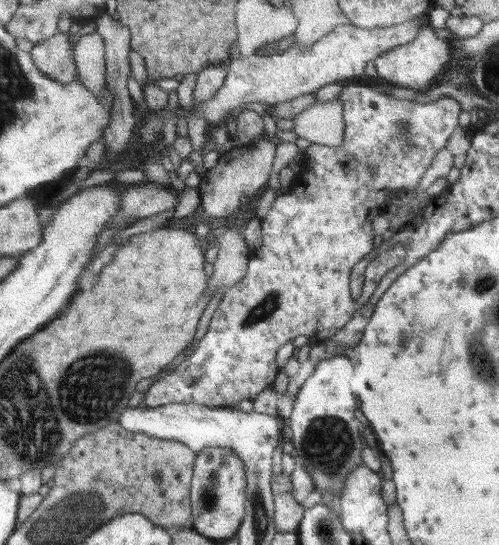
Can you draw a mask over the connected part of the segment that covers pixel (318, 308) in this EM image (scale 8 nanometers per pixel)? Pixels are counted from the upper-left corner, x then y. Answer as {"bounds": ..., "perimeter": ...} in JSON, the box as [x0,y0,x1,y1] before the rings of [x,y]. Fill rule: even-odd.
{"bounds":[145,85,461,408],"perimeter":[[[346,85],[342,87],[338,94],[342,101],[342,119],[344,123],[342,146],[324,146],[323,144],[311,143],[304,150],[304,161],[297,178],[289,192],[275,197],[268,213],[260,219],[261,240],[262,244],[258,250],[254,250],[249,262],[249,271],[244,279],[236,286],[226,290],[226,293],[221,299],[219,307],[213,314],[213,319],[209,324],[209,329],[205,336],[199,342],[197,349],[185,361],[180,363],[169,375],[156,381],[145,393],[145,404],[150,408],[156,408],[172,403],[198,403],[207,407],[233,407],[237,408],[242,400],[254,401],[255,398],[266,388],[274,384],[276,376],[279,374],[278,366],[276,366],[276,354],[280,348],[286,347],[286,343],[290,343],[297,336],[305,336],[309,341],[330,340],[334,334],[345,327],[350,321],[356,309],[369,299],[372,294],[362,292],[362,296],[358,300],[352,300],[348,294],[348,272],[350,268],[372,250],[372,218],[380,214],[380,208],[391,202],[391,198],[401,192],[401,190],[412,190],[416,188],[420,176],[426,172],[430,166],[430,161],[440,148],[444,148],[450,133],[458,126],[457,117],[461,109],[456,100],[441,96],[437,100],[426,103],[415,102],[413,100],[397,100],[389,95],[386,95],[380,89],[374,87],[366,87],[365,85]]]}

